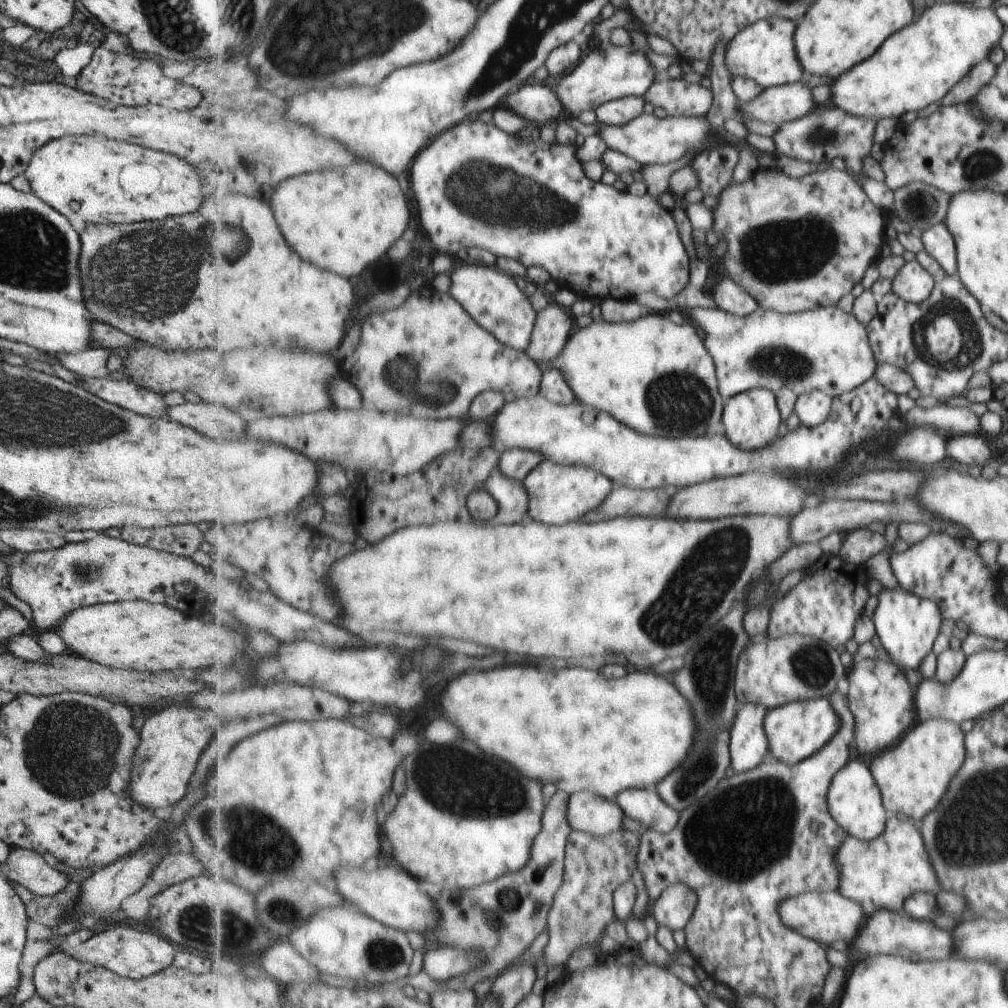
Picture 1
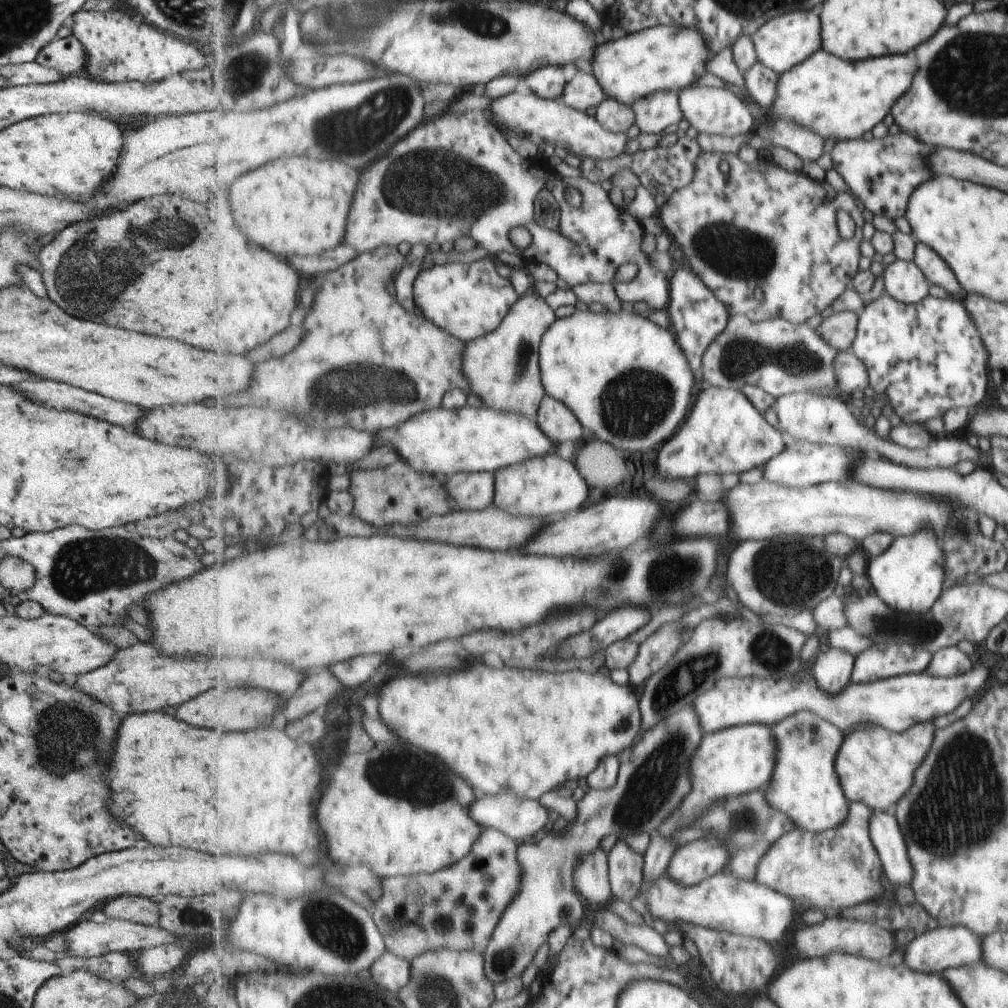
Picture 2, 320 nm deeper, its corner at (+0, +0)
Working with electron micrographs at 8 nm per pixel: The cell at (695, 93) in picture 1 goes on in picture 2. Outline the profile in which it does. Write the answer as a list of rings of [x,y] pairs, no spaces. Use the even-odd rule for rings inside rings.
[[[659,91],[632,104],[636,111],[636,125],[643,133],[661,134],[684,125],[685,118],[677,91]]]

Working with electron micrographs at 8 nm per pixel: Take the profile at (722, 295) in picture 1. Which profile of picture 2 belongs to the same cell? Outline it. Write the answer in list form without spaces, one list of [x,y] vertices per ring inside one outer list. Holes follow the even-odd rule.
[[[679,268],[677,278],[675,272],[671,276],[673,290],[671,290],[671,324],[676,332],[677,344],[684,350],[688,361],[692,363],[693,370],[701,371],[702,358],[715,338],[727,328],[730,319],[729,311],[721,299],[718,299],[691,270]]]

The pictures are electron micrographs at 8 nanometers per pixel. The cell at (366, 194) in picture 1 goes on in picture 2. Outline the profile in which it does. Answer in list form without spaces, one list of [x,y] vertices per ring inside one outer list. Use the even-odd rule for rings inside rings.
[[[281,158],[241,176],[231,186],[229,200],[237,226],[259,246],[275,254],[315,256],[343,244],[357,180],[359,172],[339,158]]]

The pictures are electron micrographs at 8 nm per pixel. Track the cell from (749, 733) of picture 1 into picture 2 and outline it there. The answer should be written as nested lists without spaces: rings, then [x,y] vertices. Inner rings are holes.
[[[814,632],[814,634],[808,636],[807,642],[803,645],[801,658],[804,667],[799,676],[787,675],[785,678],[781,678],[779,682],[772,678],[761,677],[720,678],[714,682],[714,685],[709,690],[700,695],[695,695],[693,706],[695,706],[695,712],[704,734],[716,733],[721,729],[743,725],[762,724],[773,726],[779,724],[783,718],[793,716],[793,714],[800,713],[801,711],[814,712],[820,715],[821,718],[832,722],[841,730],[851,730],[855,726],[877,725],[898,733],[918,722],[931,721],[935,716],[951,712],[964,698],[969,697],[972,700],[974,698],[972,697],[973,694],[977,694],[979,690],[985,690],[981,689],[981,686],[986,684],[987,678],[989,678],[985,667],[979,666],[970,668],[966,673],[955,677],[933,677],[923,672],[896,675],[895,677],[887,677],[875,682],[856,683],[852,680],[846,686],[846,689],[833,694],[820,687],[813,670],[817,657],[821,654],[821,642],[819,642],[819,639],[820,632]]]

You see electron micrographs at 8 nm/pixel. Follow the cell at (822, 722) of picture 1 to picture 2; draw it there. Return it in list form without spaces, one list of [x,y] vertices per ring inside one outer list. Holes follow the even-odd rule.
[[[754,724],[729,727],[716,733],[704,734],[691,760],[692,789],[679,804],[678,809],[666,818],[656,835],[650,836],[645,852],[644,878],[656,881],[667,872],[679,850],[674,837],[677,831],[693,827],[716,803],[727,798],[740,797],[761,790],[770,784],[775,768],[776,739],[772,726]]]

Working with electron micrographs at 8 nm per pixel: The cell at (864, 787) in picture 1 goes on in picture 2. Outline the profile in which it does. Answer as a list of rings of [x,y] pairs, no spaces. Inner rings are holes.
[[[801,711],[772,726],[776,739],[775,768],[766,788],[767,802],[798,827],[809,832],[823,832],[839,826],[849,814],[850,801],[835,774],[835,755],[845,734],[832,722],[814,712]]]

